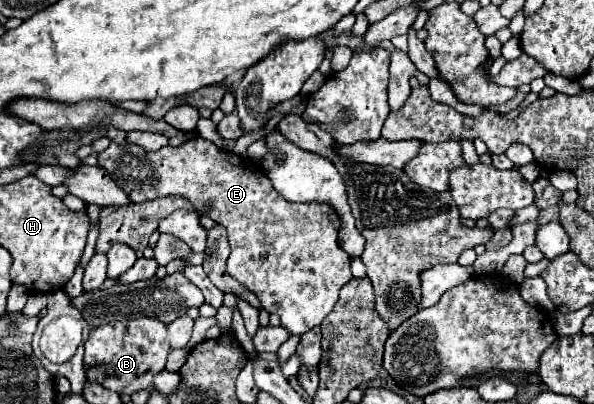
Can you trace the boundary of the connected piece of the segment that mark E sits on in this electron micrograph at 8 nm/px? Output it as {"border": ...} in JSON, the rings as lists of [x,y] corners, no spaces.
{"border":[[[193,137],[179,147],[163,147],[161,151],[147,153],[139,145],[131,143],[111,143],[99,155],[99,165],[115,179],[115,183],[127,193],[131,203],[143,203],[159,197],[185,197],[191,201],[199,217],[211,217],[215,223],[227,229],[227,239],[231,245],[231,255],[227,259],[227,273],[251,289],[265,311],[277,313],[281,317],[283,327],[289,333],[303,335],[313,327],[321,325],[321,321],[333,311],[339,289],[353,279],[349,269],[349,255],[339,247],[339,217],[327,203],[305,203],[297,205],[283,199],[273,187],[267,175],[259,171],[257,163],[251,163],[245,157],[239,157],[231,151],[221,151],[211,141],[201,137]]]}

